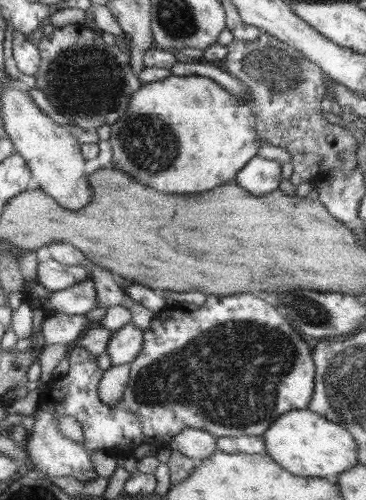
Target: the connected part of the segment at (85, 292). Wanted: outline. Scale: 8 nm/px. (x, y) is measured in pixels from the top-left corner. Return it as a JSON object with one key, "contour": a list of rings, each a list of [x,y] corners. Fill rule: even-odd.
{"contour":[[[91,278],[70,288],[55,291],[48,300],[48,306],[66,314],[83,315],[98,308],[98,290]]]}

